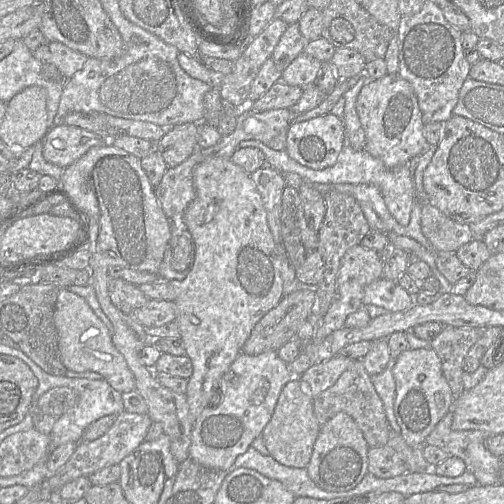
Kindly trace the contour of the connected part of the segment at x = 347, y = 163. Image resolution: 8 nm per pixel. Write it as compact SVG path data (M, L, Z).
M344 128L344 145L338 156L336 163L323 170L314 170L299 164L290 158L286 150L273 150L262 142L257 140L245 140L239 143L238 148L257 148L265 156L266 164L281 173L292 173L299 175L304 181L320 184L371 184L376 186L385 201L388 211L395 220L402 226L407 226L410 222L412 208L418 199L417 192L413 182L413 172L416 169L420 156L416 156L406 162L404 165L396 168L388 168L384 163L369 154L365 149L355 150L349 144L345 135Z

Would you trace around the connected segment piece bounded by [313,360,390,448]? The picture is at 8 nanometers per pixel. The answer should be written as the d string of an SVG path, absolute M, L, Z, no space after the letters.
M353 360L333 386L313 399L313 411L320 427L338 412L348 414L361 430L369 448L384 446L389 440L390 425L383 402L372 384L370 375L366 372L362 360Z

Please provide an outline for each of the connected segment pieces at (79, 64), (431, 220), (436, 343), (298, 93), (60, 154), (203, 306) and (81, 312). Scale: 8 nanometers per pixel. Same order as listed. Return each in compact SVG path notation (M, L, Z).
M48 41L32 52L43 63L54 65L65 78L81 70L88 56L75 51L61 42Z
M423 201L421 228L435 253L456 252L473 239L469 224L453 221L428 201Z
M444 326L431 341L431 346L442 363L454 400L464 392L462 376L463 362L468 350L484 334L486 327Z
M282 78L254 102L247 102L246 107L255 112L265 112L275 109L290 109L302 96L303 89L286 84Z
M53 126L44 137L44 159L63 169L82 157L92 147L107 142L105 135L76 126Z
M221 157L205 159L199 163L193 171L193 186L195 190L195 197L184 212L184 222L195 245L194 264L185 279L182 281L169 281L176 291L176 298L174 300L176 305L175 322L178 325L180 337L182 339L186 355L190 358L193 366L193 372L191 377L188 379L186 391L186 399L189 407L189 418L192 426L195 424L203 410L216 404L218 401L218 395L220 399L221 394L219 387L221 380L224 374L229 370L232 362L241 353L242 347L248 339L256 323L260 321L267 312L277 306L280 300L284 297L281 271L285 261L288 261L287 252L282 244L282 239L281 244L277 244L274 241L268 226L267 214L263 206L262 198L253 181L251 180L250 174L248 174L244 169L232 163L231 159Z
M61 288L55 305L54 323L60 359L67 370L99 373L121 394L136 389L134 375L123 355L112 343L109 329L96 316L84 298L68 288Z

